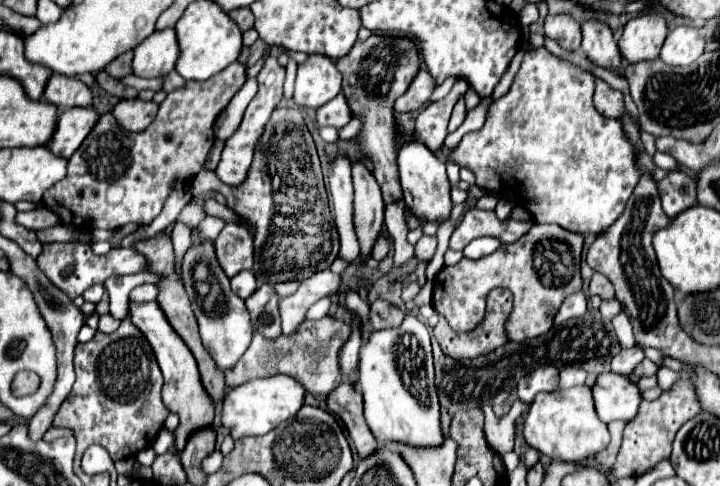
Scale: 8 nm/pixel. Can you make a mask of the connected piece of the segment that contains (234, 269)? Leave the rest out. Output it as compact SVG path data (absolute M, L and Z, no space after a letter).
M227 223L215 239L215 247L217 259L229 277L253 267L253 237L239 223Z

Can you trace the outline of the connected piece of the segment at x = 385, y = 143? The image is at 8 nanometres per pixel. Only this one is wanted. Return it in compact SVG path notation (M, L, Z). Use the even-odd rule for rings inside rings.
M371 35L367 41L357 41L349 55L337 59L337 69L343 75L343 95L353 117L363 119L361 131L357 135L359 149L373 163L373 175L383 191L383 201L395 203L403 199L397 173L397 153L403 143L399 143L399 125L393 115L393 103L407 91L413 75L421 67L421 61L413 41L391 37L389 43L383 43L379 39L381 37Z

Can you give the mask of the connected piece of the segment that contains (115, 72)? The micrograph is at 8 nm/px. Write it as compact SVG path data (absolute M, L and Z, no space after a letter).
M125 51L125 53L121 53L117 59L113 59L107 67L105 67L105 71L111 75L111 77L125 77L125 75L131 75L131 59L133 59L133 55L131 55L131 51Z

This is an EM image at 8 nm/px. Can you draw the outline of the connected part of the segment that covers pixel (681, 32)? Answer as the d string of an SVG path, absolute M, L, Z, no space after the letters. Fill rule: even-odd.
M677 27L673 29L661 49L661 61L671 67L685 67L697 61L703 53L703 37L699 35L699 29L695 27Z

